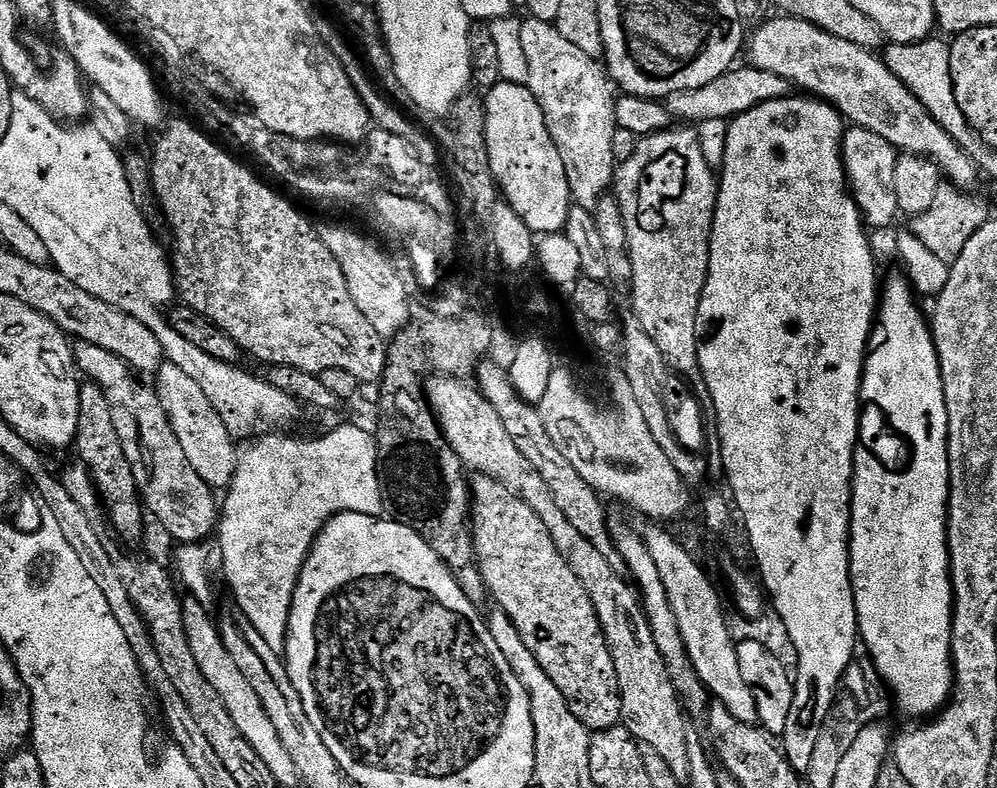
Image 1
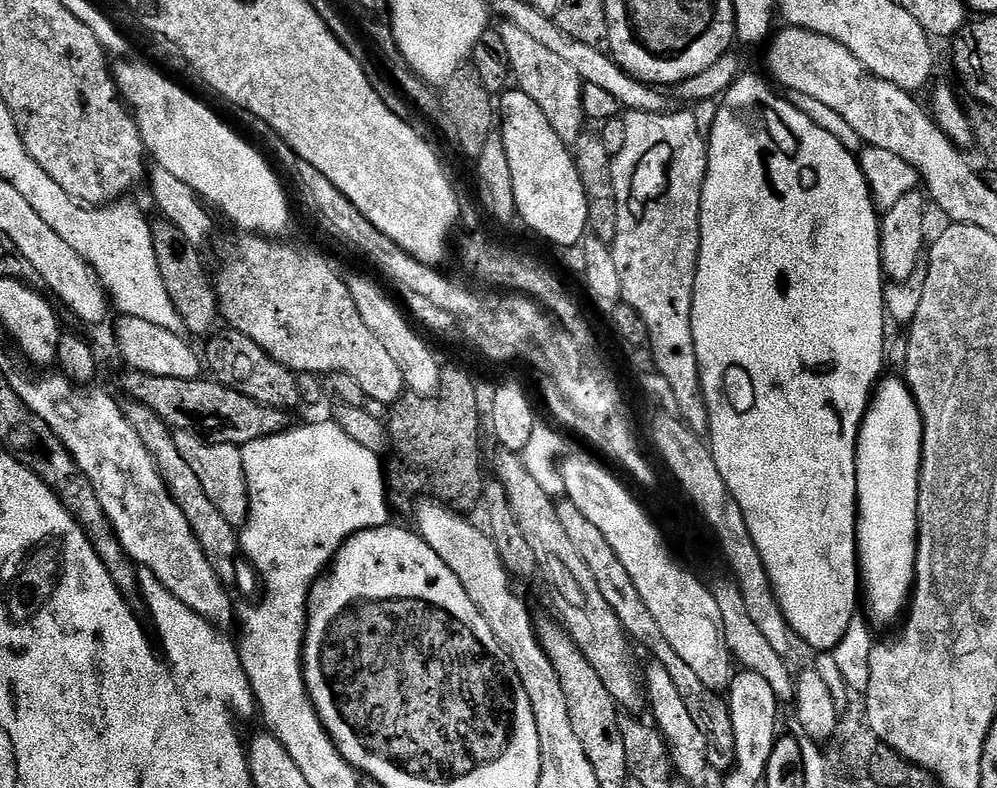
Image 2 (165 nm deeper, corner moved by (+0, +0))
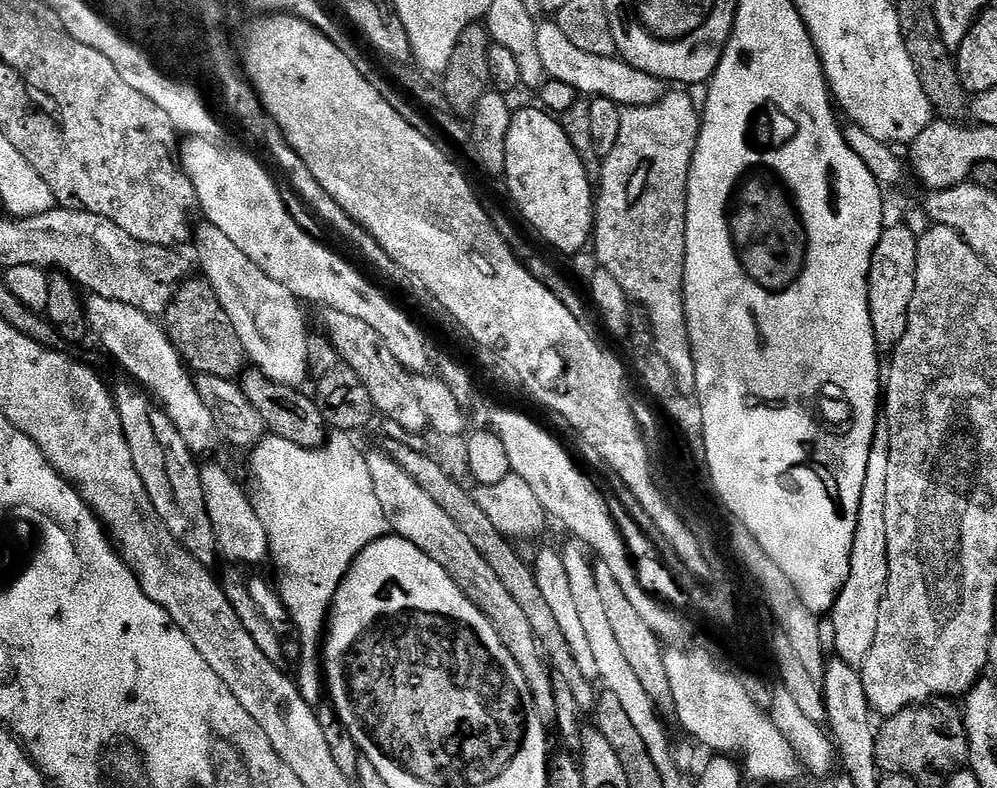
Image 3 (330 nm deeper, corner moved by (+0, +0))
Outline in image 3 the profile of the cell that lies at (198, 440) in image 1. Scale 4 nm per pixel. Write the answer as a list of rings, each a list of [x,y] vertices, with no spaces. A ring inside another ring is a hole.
[[[204,464],[200,470],[202,494],[206,498],[206,510],[214,526],[216,547],[221,553],[229,556],[229,561],[240,566],[260,564],[269,559],[268,535],[264,523],[256,513],[255,503],[244,493],[244,488],[220,464]]]

